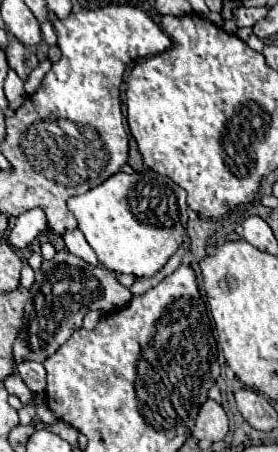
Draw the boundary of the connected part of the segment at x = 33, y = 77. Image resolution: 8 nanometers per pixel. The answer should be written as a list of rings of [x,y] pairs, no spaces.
[[[46,59],[46,61],[42,61],[30,75],[28,75],[28,79],[26,79],[26,83],[24,83],[24,89],[26,89],[26,93],[30,95],[30,93],[34,93],[36,89],[38,89],[38,85],[40,85],[40,81],[42,81],[42,77],[48,73],[48,69],[50,69],[50,61]]]

